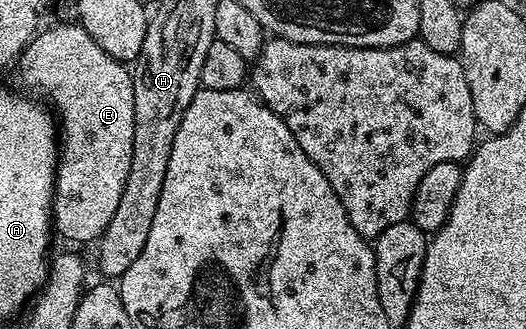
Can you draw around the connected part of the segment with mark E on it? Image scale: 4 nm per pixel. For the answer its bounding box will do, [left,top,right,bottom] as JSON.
[17,22,134,243]

